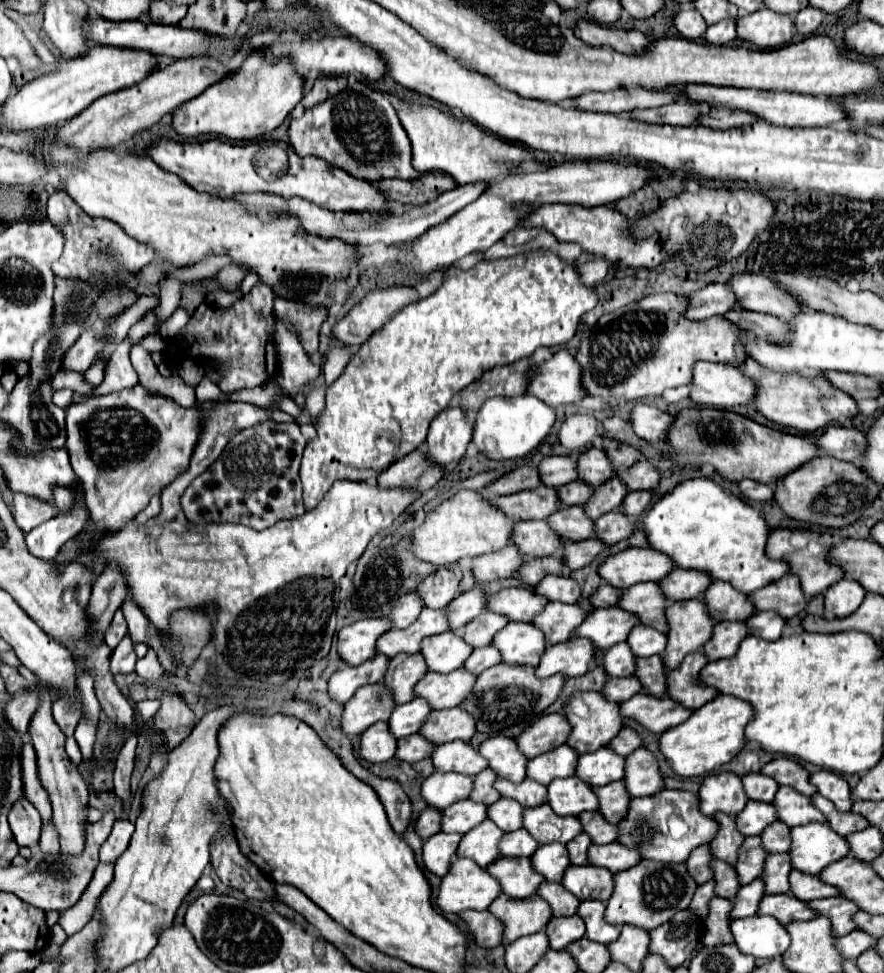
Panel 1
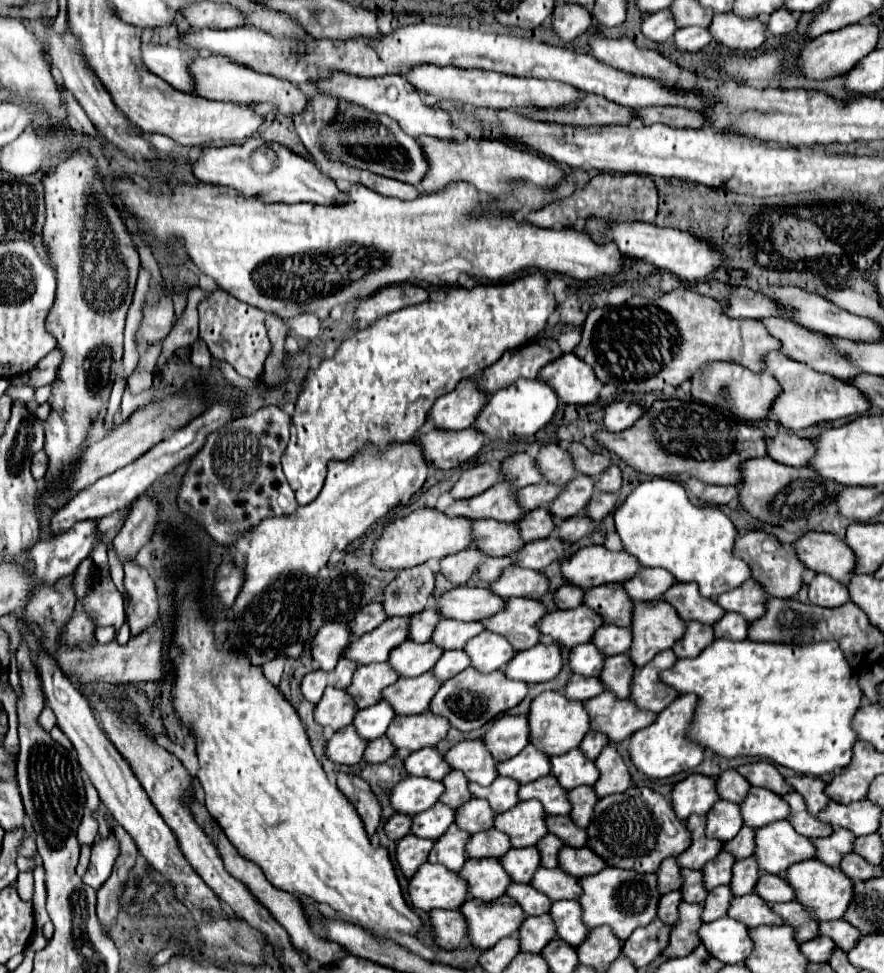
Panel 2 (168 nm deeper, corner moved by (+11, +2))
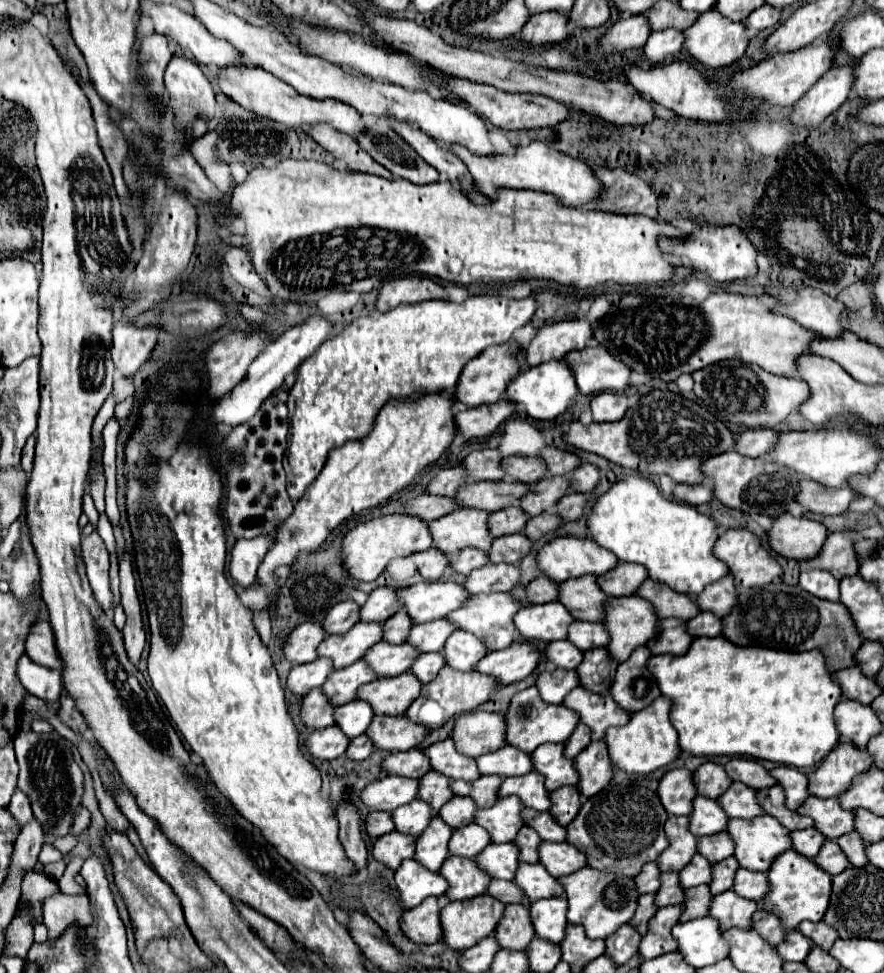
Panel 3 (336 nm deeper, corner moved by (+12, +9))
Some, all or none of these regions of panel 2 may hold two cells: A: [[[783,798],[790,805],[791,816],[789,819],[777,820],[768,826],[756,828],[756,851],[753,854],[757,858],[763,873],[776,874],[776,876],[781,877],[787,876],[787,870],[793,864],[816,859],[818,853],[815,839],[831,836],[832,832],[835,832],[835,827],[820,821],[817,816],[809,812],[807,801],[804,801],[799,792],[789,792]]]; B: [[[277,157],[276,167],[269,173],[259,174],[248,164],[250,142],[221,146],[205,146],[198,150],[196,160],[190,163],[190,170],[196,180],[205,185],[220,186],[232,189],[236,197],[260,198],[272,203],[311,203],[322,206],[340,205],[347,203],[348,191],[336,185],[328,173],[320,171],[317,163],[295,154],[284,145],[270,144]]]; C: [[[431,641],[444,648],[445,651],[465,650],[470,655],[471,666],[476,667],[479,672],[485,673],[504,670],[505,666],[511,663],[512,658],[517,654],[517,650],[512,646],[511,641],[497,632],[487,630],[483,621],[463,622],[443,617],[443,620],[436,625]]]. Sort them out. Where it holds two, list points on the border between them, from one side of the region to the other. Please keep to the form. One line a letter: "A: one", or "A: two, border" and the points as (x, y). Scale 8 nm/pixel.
A: two, border (789, 818), (791, 825), (797, 831), (814, 839)
B: one
C: two, border (486, 629), (477, 633), (463, 648)

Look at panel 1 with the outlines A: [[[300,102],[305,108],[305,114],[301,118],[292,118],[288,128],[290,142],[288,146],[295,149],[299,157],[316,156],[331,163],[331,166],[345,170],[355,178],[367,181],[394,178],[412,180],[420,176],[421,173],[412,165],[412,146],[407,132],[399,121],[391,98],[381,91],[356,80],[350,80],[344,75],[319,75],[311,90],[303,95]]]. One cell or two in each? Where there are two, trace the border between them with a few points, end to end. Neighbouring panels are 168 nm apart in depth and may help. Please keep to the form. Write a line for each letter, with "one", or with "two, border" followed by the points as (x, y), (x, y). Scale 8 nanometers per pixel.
A: two, border (349, 79), (347, 86), (338, 93), (305, 109)

